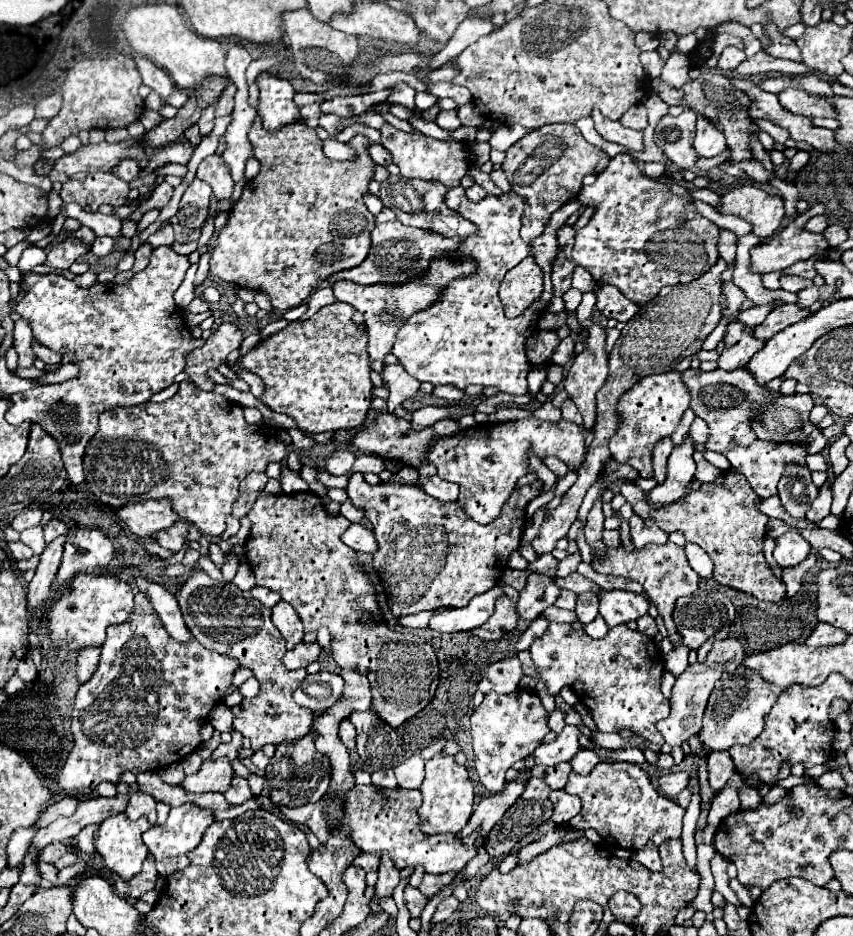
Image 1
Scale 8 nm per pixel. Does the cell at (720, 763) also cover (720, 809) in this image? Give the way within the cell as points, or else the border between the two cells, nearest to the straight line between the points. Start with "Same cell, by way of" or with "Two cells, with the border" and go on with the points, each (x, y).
Two cells, with the border (715, 794), (721, 791), (724, 787), (726, 787), (727, 781), (736, 772)

